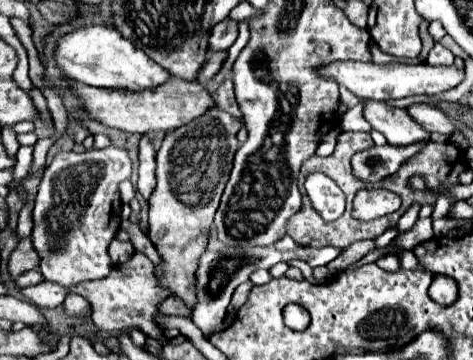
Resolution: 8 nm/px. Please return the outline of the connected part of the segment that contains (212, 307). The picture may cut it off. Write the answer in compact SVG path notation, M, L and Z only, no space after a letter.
M220 247L218 251L210 251L206 249L206 253L200 257L200 265L198 265L198 273L196 273L196 293L198 293L198 303L192 311L192 321L202 329L204 337L210 339L210 335L222 325L224 317L226 317L226 307L230 305L230 297L234 293L234 289L248 279L248 275L256 269L270 269L272 265L276 265L278 261L290 261L290 259L304 259L308 261L310 267L320 267L320 265L328 265L332 259L336 259L342 253L342 249L338 247L298 247L294 251L276 251L274 247L250 247L250 249L230 249L230 247Z

